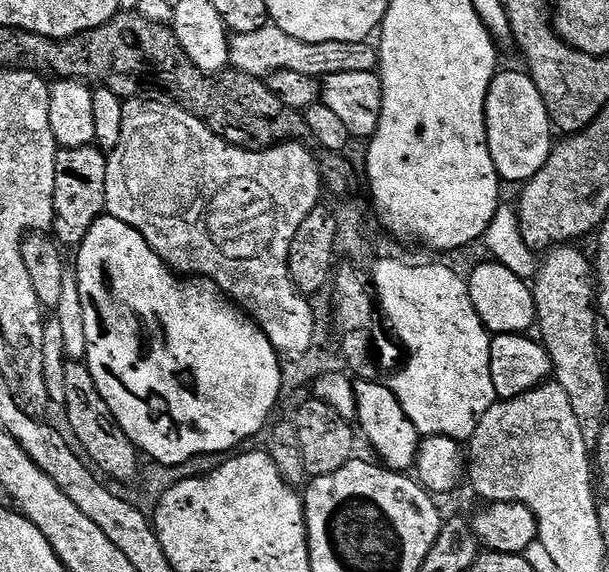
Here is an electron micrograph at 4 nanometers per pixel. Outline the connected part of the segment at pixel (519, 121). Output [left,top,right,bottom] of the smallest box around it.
[485,70,555,185]

